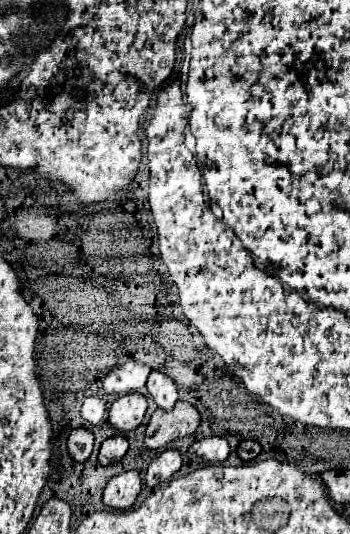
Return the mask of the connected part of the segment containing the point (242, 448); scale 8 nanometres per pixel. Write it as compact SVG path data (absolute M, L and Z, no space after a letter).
M243 440L243 442L239 444L239 448L237 448L239 458L245 460L245 462L253 460L259 452L261 452L261 446L259 446L259 442L255 442L255 440Z

